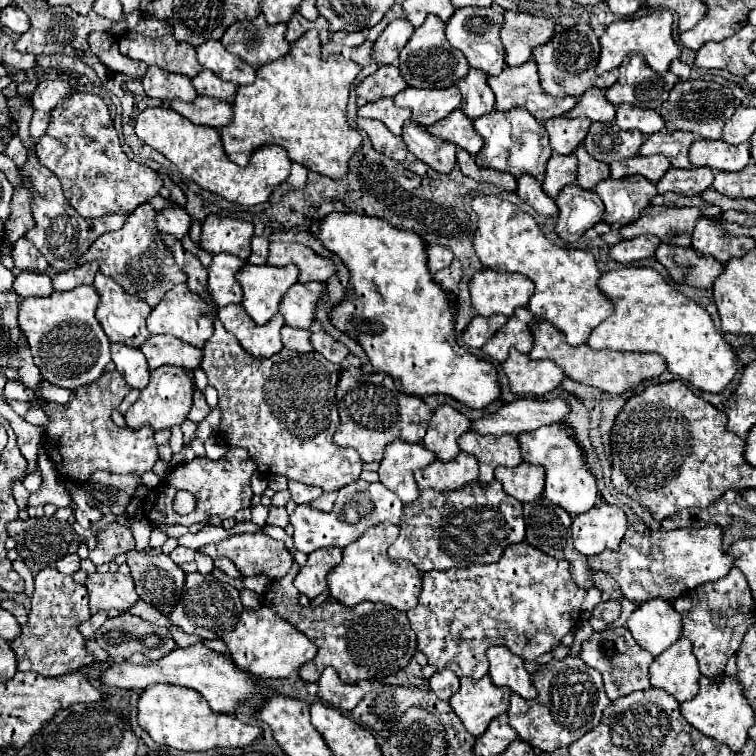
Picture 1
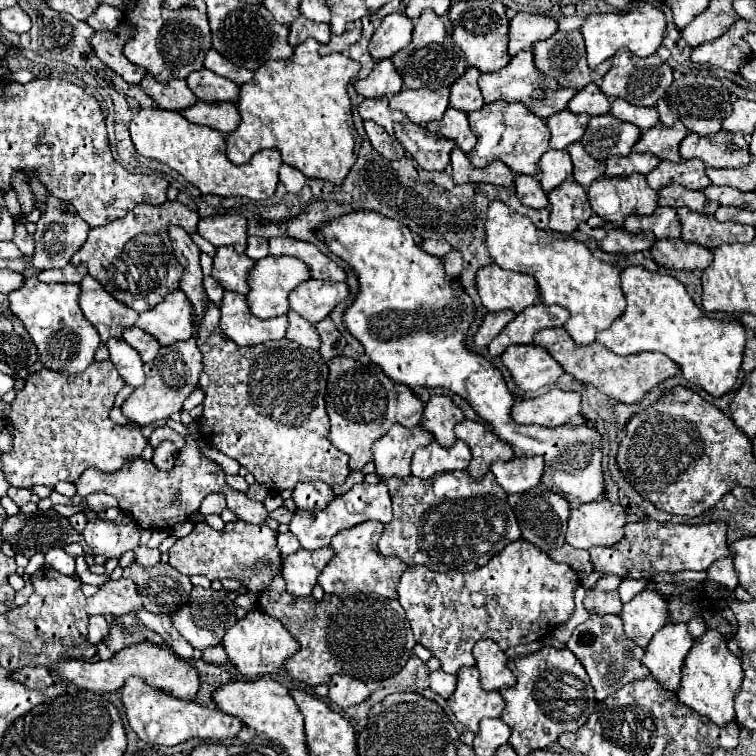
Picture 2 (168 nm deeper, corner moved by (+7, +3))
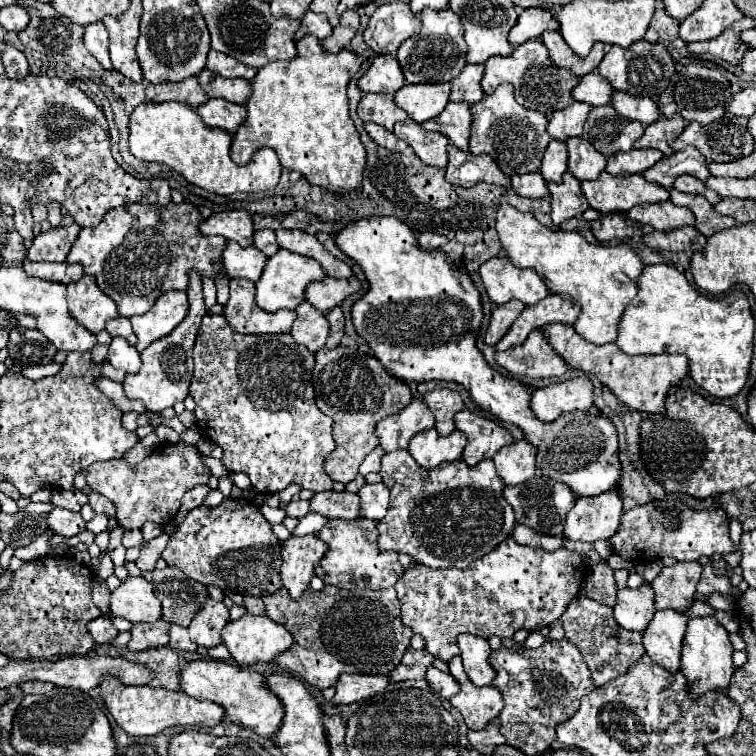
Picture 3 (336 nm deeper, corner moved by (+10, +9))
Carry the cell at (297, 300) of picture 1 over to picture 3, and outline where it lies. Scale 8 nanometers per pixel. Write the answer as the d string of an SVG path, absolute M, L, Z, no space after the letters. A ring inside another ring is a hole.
M325 277L323 281L313 281L313 285L305 289L305 301L309 301L321 313L327 313L329 309L337 307L347 295L359 289L361 283L357 277L349 277L349 279Z

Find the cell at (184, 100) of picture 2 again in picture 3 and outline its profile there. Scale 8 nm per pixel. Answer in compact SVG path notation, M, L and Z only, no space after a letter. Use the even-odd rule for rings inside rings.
M187 77L185 81L179 83L147 83L147 99L153 103L163 103L163 101L179 101L187 103L191 107L199 107L205 101L209 101L209 95L201 89L197 83L197 77Z

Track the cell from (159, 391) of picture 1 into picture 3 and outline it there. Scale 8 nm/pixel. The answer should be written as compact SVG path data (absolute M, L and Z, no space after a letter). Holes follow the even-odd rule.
M189 271L189 287L185 293L189 297L189 313L185 315L185 319L167 337L157 339L147 349L143 349L141 371L135 375L127 375L123 381L125 395L131 401L141 401L151 413L161 413L163 409L173 407L177 401L183 401L189 393L189 383L193 377L193 345L201 319L203 315L207 315L207 307L203 301L203 283L197 271Z

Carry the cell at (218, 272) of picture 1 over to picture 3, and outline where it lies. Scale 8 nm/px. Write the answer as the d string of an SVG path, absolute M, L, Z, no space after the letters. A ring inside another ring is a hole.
M229 241L225 251L223 251L223 267L227 275L233 277L243 277L249 281L257 281L263 267L265 267L267 257L255 247L239 247L235 241Z

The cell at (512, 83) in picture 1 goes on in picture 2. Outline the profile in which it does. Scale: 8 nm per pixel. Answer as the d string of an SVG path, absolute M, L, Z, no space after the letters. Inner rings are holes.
M520 51L516 57L512 57L512 61L494 73L482 73L478 79L478 87L482 91L484 103L492 103L496 99L504 99L504 101L518 101L522 103L528 111L532 111L536 117L540 119L548 119L554 113L562 111L568 107L568 101L576 95L576 89L566 89L562 87L556 79L544 75L540 69L536 69L534 65L534 55L532 51Z

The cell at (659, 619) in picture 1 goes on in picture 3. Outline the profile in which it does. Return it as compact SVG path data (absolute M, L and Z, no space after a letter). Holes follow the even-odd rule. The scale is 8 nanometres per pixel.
M643 585L637 589L619 589L617 605L615 605L615 621L629 631L645 631L649 621L655 615L655 593L651 585Z

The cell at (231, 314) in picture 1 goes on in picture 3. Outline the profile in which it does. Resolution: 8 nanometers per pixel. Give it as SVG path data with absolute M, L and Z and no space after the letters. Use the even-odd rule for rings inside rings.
M229 279L231 295L225 303L225 319L227 325L235 333L289 333L295 321L293 311L277 311L265 313L255 303L255 283L245 279Z

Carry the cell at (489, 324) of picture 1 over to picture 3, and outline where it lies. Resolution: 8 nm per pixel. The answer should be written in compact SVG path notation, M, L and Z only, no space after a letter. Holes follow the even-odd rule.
M509 301L509 303L497 305L491 313L491 321L489 321L489 327L485 333L485 343L495 345L509 331L509 327L519 317L523 307L525 307L525 303L521 303L521 301Z

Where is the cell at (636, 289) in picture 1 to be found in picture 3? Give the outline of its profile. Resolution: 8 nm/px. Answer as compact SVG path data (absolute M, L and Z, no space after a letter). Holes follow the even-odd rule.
M665 263L647 265L637 279L637 287L637 297L621 315L617 347L627 355L683 353L689 359L689 377L699 387L715 397L737 395L747 381L753 353L755 321L747 297L733 291L719 299L707 299L675 267Z

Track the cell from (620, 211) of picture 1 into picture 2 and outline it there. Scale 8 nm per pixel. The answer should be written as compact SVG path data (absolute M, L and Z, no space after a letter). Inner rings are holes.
M602 177L586 191L592 211L604 221L622 223L630 215L652 215L658 207L658 193L648 187L646 177Z

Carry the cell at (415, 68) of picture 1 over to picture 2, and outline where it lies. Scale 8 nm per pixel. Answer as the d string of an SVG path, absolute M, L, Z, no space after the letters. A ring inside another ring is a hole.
M424 11L414 21L412 41L408 43L408 47L404 47L400 53L392 57L392 63L396 65L396 71L400 73L408 89L428 87L436 91L442 87L450 87L458 77L464 75L466 71L464 53L460 51L460 47L456 47L456 43L452 43L450 37L452 37L452 21L446 15L438 17L432 11Z

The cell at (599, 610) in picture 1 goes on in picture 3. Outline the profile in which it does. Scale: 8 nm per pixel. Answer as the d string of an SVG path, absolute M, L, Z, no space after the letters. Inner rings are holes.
M607 563L595 565L589 573L589 577L585 579L581 595L591 597L593 601L599 601L599 603L605 603L605 605L613 607L615 605L615 595L617 595L617 583L613 579L613 569Z

